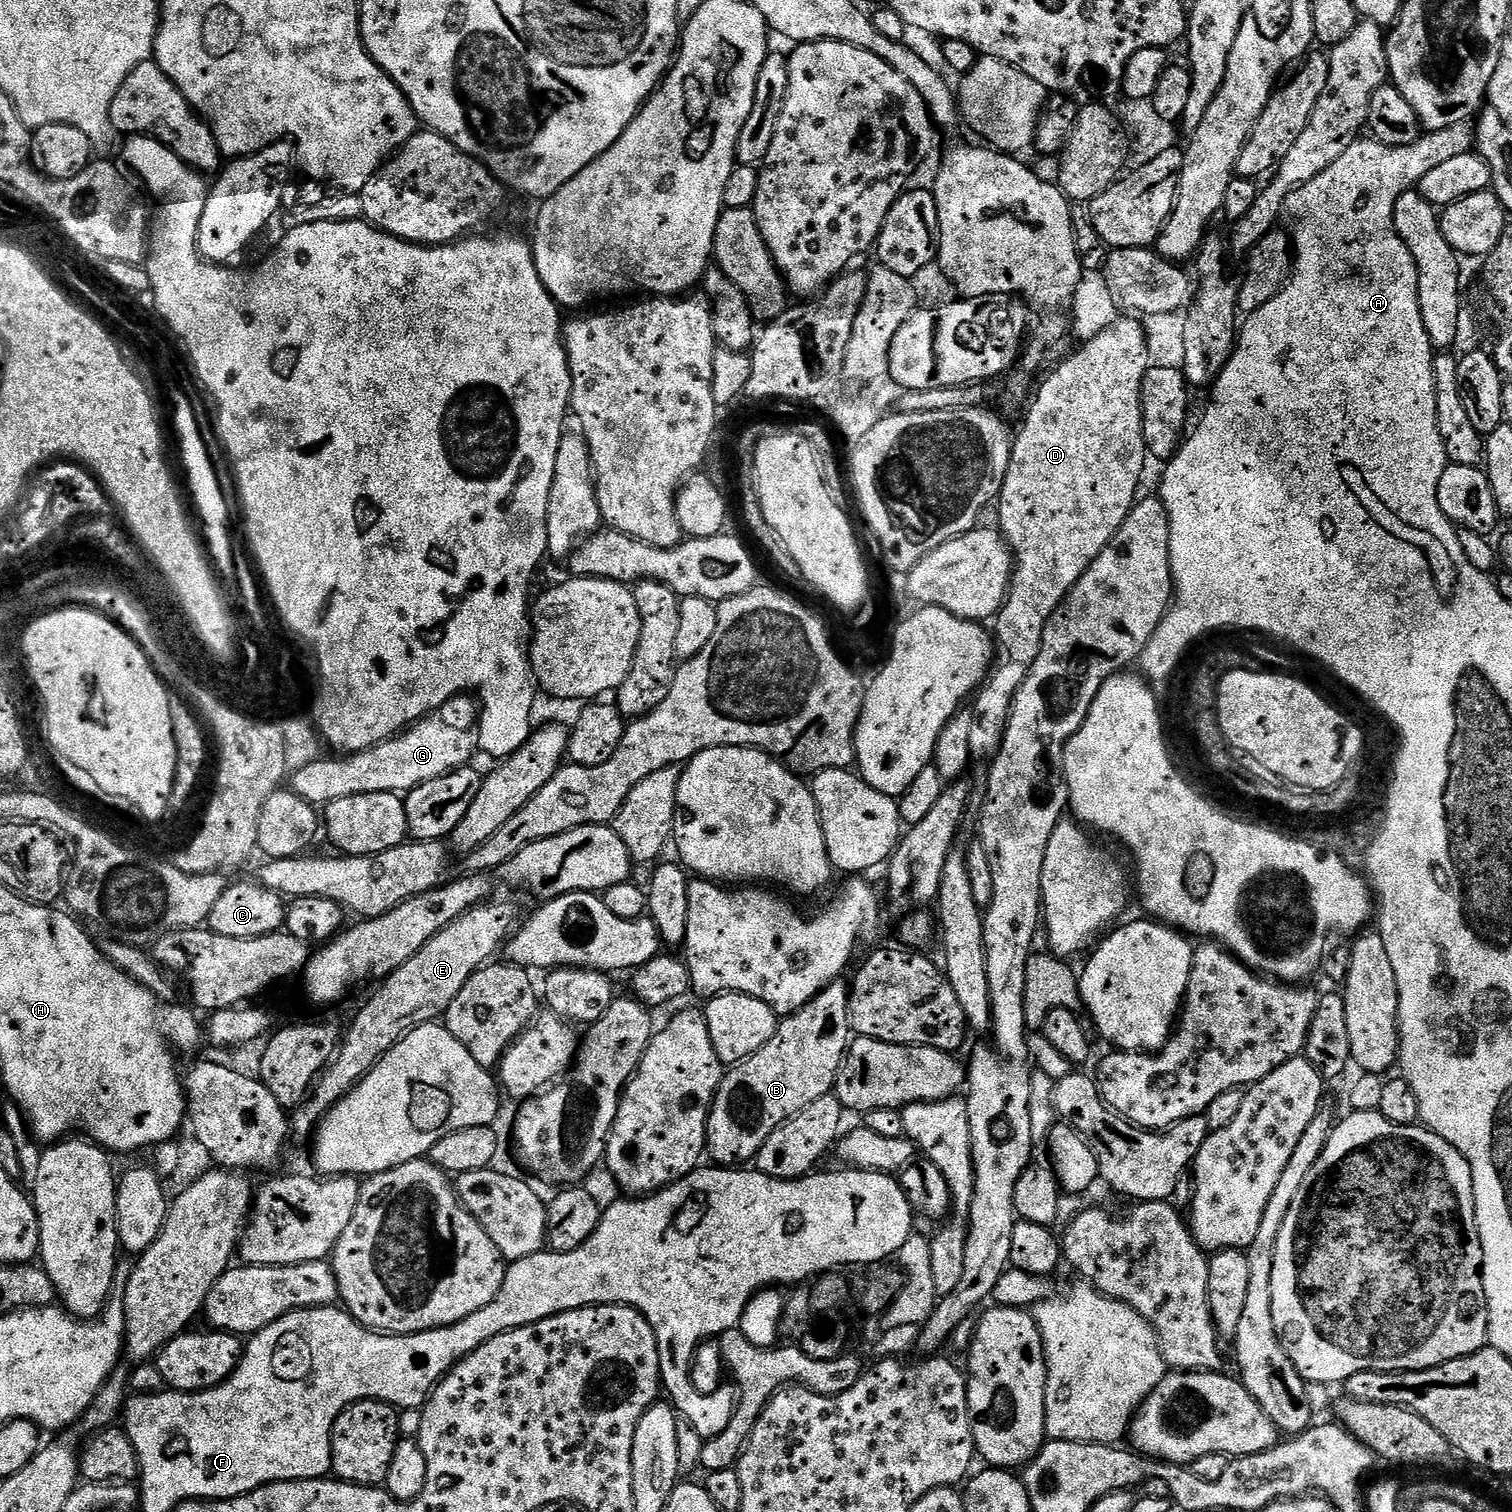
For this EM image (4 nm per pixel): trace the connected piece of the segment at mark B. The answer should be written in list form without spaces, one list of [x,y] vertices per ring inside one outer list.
[[[843,979],[828,984],[806,1006],[776,1025],[774,1038],[741,1064],[725,1071],[708,1112],[706,1152],[720,1166],[744,1166],[755,1161],[762,1142],[810,1102],[829,1095],[836,1087],[844,1053],[853,1039],[848,1018],[850,988]]]

